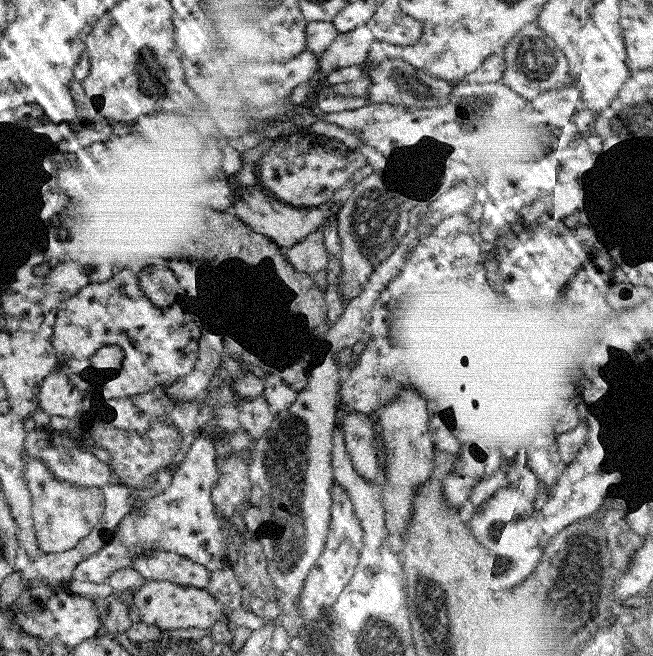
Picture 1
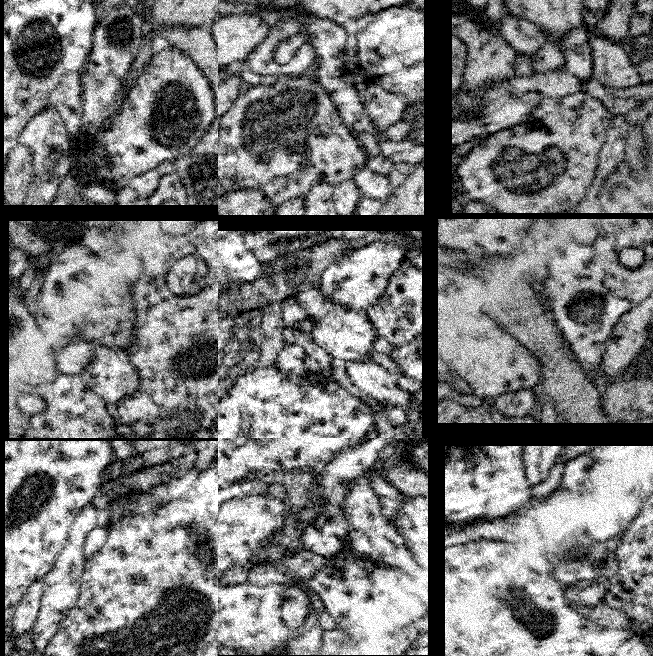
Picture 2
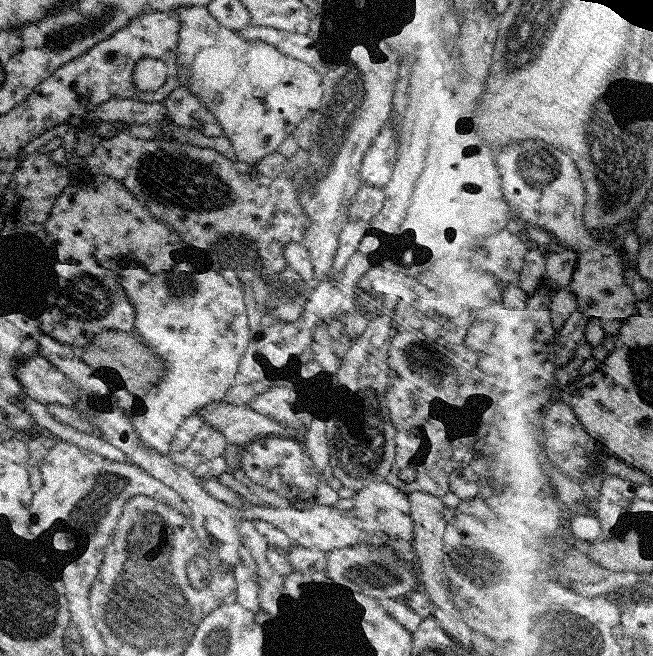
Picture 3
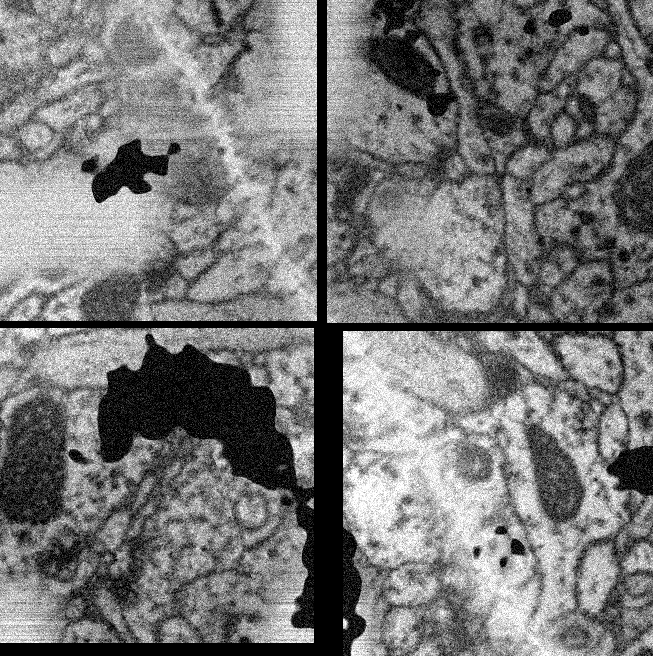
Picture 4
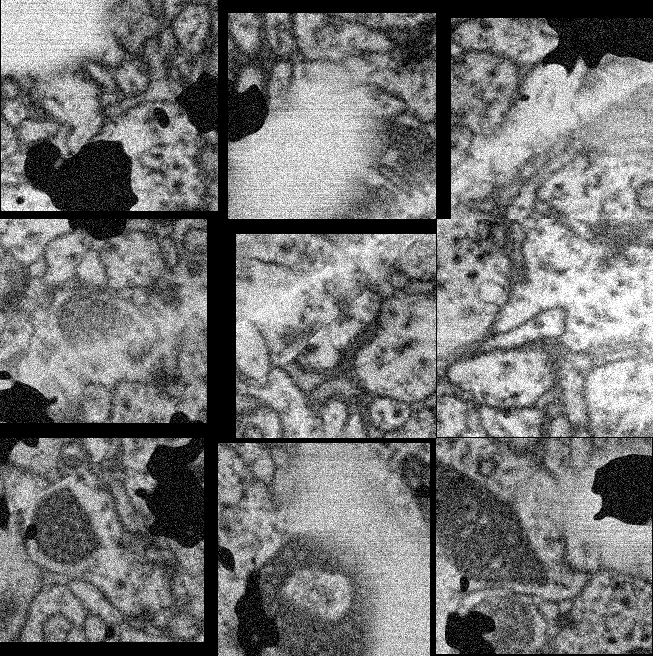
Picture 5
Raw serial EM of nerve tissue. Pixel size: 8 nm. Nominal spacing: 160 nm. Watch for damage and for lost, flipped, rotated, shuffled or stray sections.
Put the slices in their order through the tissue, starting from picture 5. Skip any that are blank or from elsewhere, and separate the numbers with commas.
5, 2, 4, 1, 3

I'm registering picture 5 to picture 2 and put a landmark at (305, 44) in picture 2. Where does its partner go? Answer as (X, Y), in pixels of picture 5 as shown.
(74, 263)

